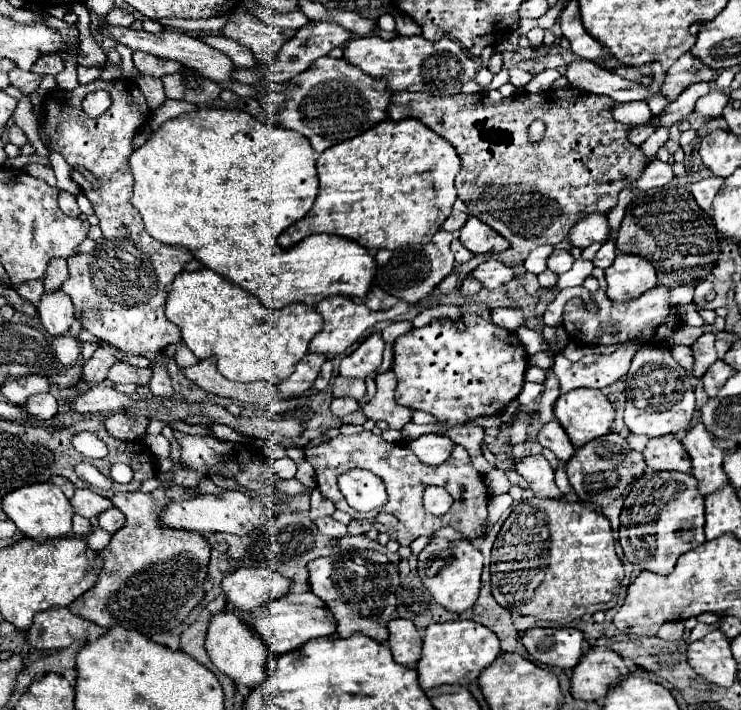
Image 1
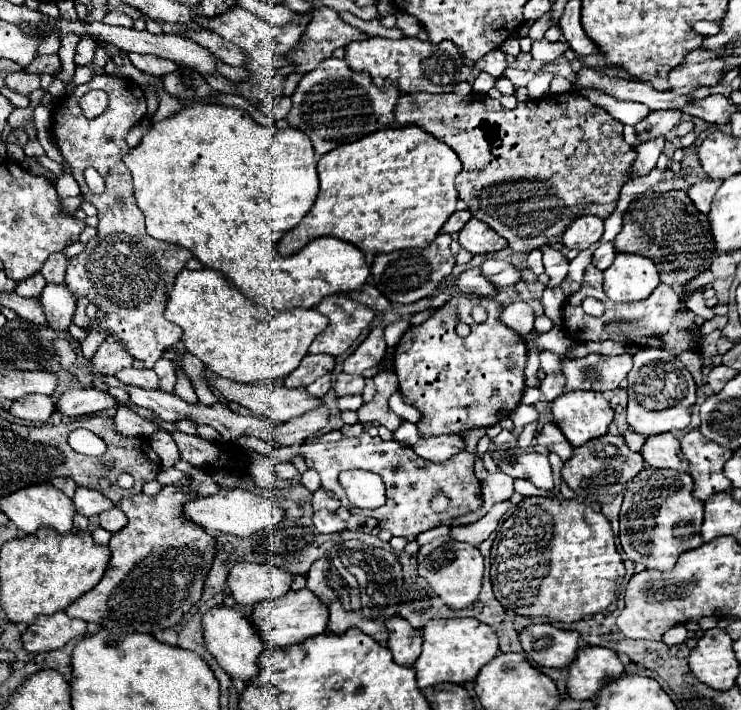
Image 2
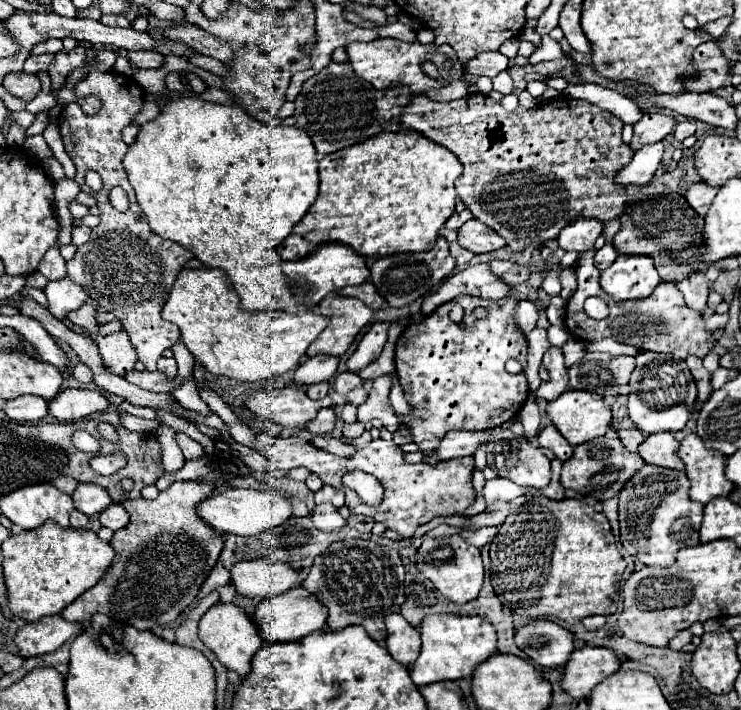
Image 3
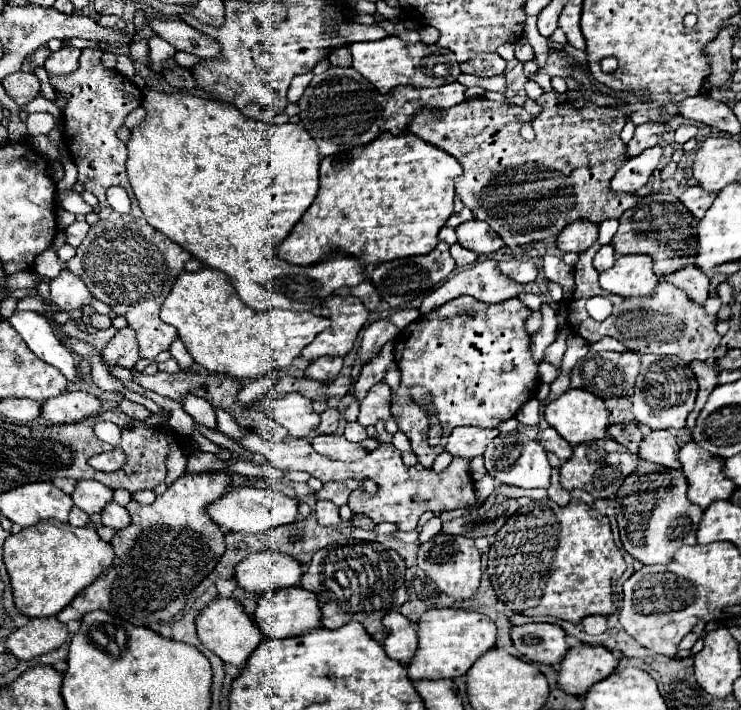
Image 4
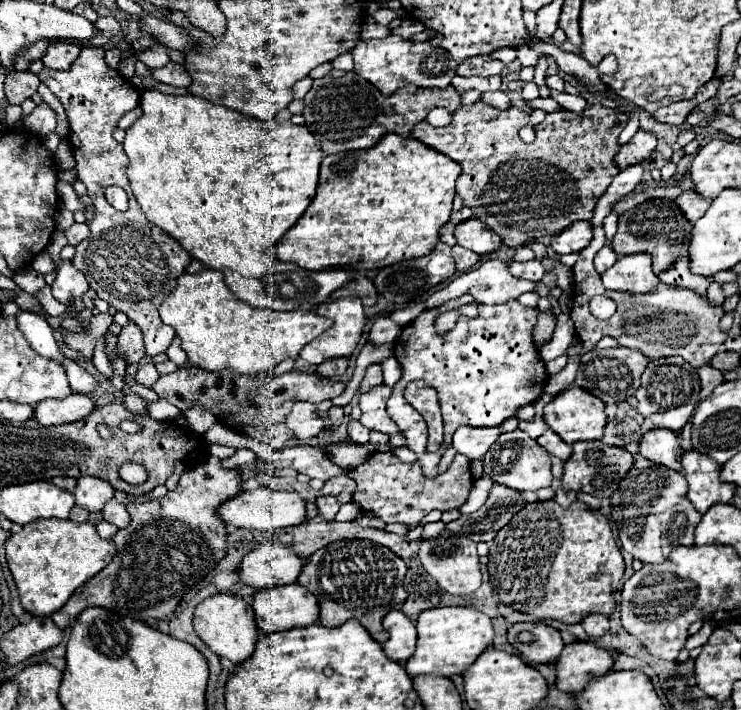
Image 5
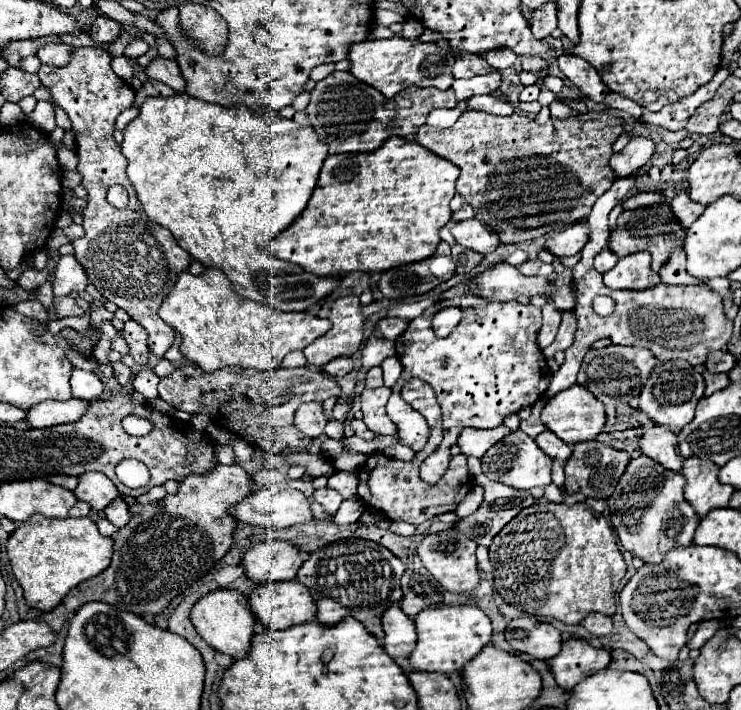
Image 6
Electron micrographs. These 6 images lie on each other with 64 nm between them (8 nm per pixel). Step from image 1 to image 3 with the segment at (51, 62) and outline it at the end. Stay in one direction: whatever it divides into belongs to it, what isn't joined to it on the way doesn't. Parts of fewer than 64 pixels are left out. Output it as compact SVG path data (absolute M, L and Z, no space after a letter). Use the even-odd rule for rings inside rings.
M40 54L40 56L30 56L26 62L24 62L24 72L28 74L36 74L36 72L42 72L42 70L48 70L50 62L54 60L52 54Z

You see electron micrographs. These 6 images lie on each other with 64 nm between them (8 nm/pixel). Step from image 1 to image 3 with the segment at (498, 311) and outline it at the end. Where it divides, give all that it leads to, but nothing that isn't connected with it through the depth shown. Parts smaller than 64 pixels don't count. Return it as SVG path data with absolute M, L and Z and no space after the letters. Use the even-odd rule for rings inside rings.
M522 300L516 308L518 308L516 312L520 312L520 316L516 316L516 318L518 318L516 322L520 324L520 330L522 330L524 334L528 334L530 330L536 328L536 322L538 322L538 310L536 310L536 306L534 306L532 302L528 302L528 300Z

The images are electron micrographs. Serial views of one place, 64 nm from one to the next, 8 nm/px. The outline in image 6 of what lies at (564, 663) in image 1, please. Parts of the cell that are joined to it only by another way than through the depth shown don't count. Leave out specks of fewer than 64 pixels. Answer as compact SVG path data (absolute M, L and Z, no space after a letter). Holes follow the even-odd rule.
M518 616L506 626L506 640L516 652L530 654L538 660L552 660L560 646L560 632L546 622L534 620L532 616Z

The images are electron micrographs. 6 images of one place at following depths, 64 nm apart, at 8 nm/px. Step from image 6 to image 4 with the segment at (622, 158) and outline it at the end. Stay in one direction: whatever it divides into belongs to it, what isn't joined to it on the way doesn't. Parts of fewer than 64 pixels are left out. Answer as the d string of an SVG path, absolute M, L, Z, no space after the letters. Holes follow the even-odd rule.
M646 122L642 126L636 126L634 138L626 144L626 156L628 158L634 158L634 156L642 154L642 150L656 146L666 128L668 128L666 124L652 124L652 122Z

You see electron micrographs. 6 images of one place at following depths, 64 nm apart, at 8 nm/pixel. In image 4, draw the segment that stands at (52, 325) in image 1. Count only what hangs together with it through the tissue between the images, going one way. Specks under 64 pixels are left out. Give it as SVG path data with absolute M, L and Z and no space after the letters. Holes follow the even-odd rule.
M64 268L52 282L50 282L50 296L52 302L64 312L64 310L76 310L85 305L91 305L96 313L109 315L110 306L90 296L86 284L82 278L72 274L68 268Z

